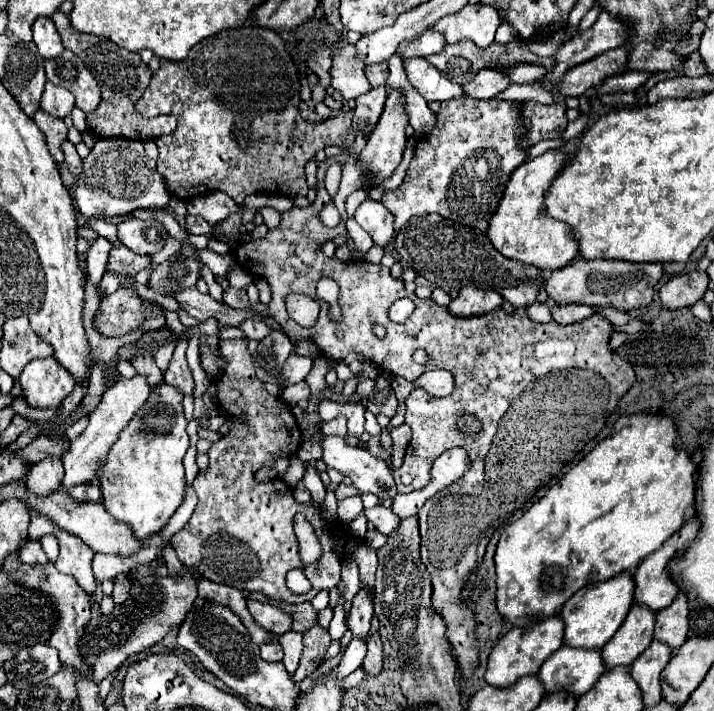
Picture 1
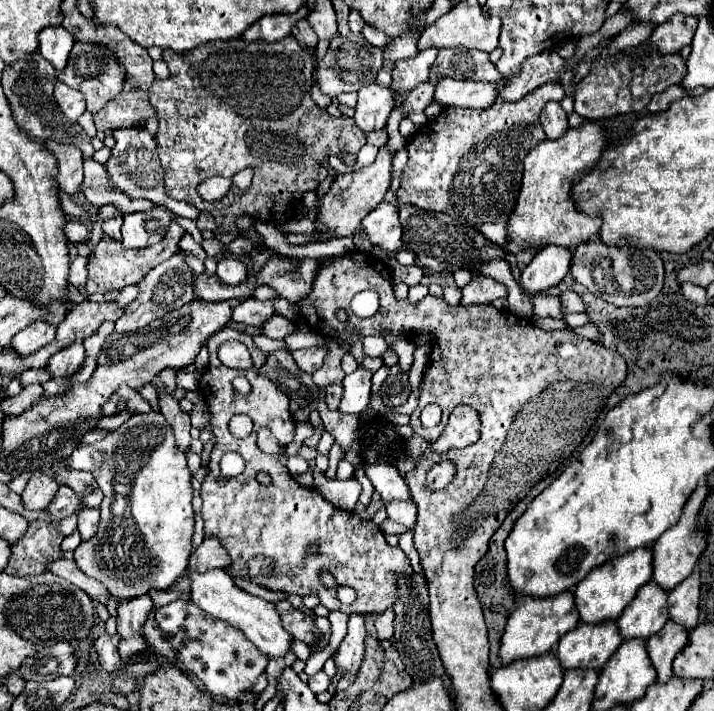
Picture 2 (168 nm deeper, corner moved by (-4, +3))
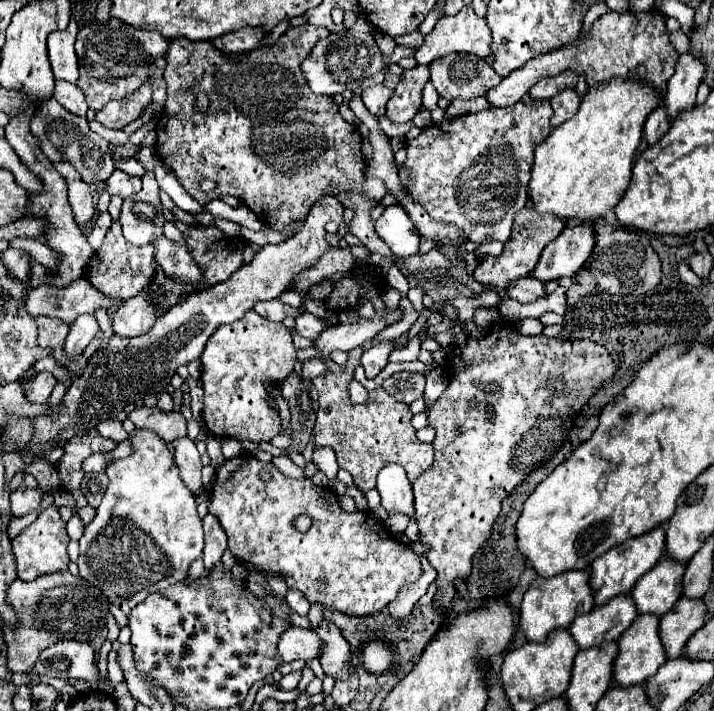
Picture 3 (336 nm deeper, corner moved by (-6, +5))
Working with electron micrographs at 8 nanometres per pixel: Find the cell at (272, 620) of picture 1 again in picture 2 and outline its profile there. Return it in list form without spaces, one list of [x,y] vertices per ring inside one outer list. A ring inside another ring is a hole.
[[[276,602],[276,610],[280,612],[282,624],[284,628],[300,642],[308,644],[308,646],[316,646],[318,644],[318,628],[316,628],[316,620],[310,614],[304,614],[300,610],[296,610],[290,602]]]

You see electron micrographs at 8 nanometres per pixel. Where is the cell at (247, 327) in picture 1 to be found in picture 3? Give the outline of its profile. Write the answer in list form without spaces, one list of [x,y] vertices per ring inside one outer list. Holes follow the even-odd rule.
[[[304,312],[304,314],[300,314],[300,316],[296,318],[294,332],[300,334],[300,336],[304,336],[304,338],[314,340],[314,338],[320,336],[320,332],[324,332],[324,330],[326,330],[326,320],[318,318],[318,316],[312,316],[312,314]]]

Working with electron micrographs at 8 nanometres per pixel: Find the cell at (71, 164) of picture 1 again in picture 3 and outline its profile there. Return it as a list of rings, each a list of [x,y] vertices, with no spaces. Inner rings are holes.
[[[114,170],[110,174],[110,178],[104,182],[106,190],[110,196],[122,196],[122,198],[130,198],[134,194],[140,192],[142,188],[142,180],[138,176],[130,176],[122,170]]]

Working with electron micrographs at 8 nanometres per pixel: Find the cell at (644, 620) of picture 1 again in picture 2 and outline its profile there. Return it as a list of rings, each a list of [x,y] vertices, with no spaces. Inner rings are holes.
[[[652,582],[644,584],[634,602],[624,608],[624,614],[618,618],[620,634],[628,638],[650,638],[668,620],[668,592],[660,590],[660,586],[652,586]]]

